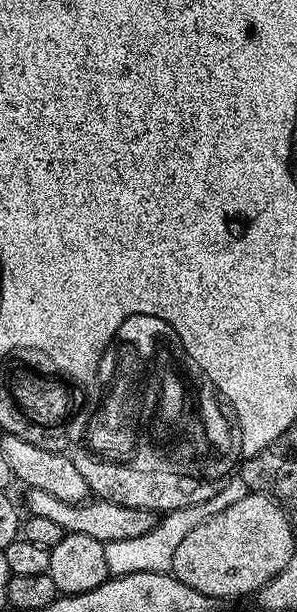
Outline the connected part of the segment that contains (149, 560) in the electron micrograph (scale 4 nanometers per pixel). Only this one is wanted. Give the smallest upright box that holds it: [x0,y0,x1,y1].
[105,476,250,576]

